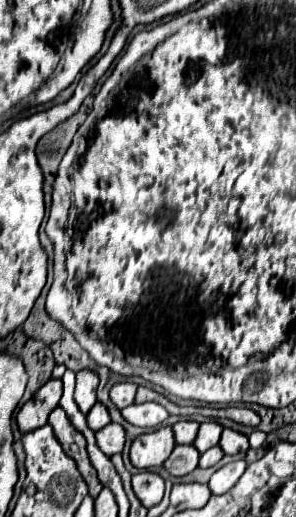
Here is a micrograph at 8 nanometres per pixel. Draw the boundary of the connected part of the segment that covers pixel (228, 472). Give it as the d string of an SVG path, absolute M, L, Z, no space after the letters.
M231 461L225 467L221 467L219 471L215 471L213 477L209 479L211 493L213 495L227 493L239 481L239 477L245 473L245 467L247 467L245 461Z

